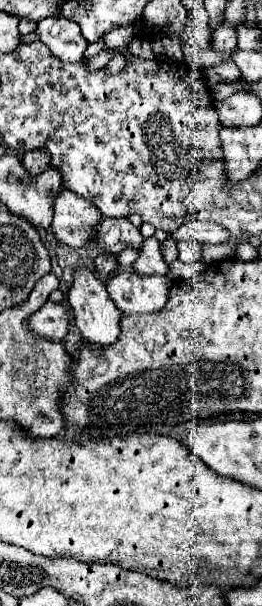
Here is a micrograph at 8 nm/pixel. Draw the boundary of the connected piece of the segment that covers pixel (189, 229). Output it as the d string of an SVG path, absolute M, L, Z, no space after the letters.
M189 221L181 225L173 235L175 241L197 241L197 243L225 243L229 239L229 231L213 221Z

